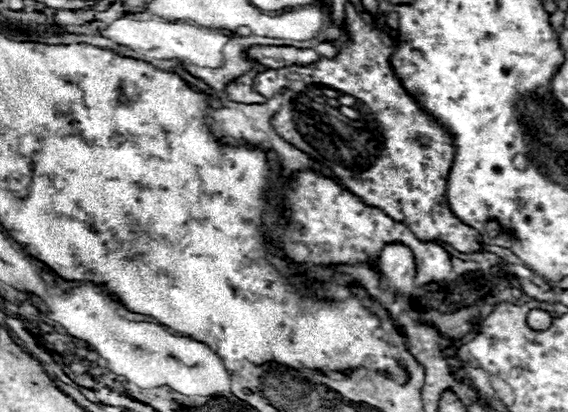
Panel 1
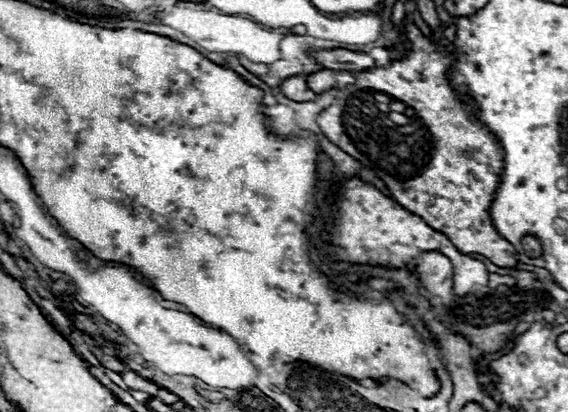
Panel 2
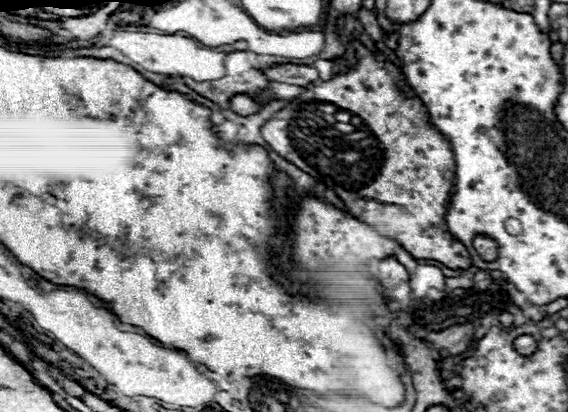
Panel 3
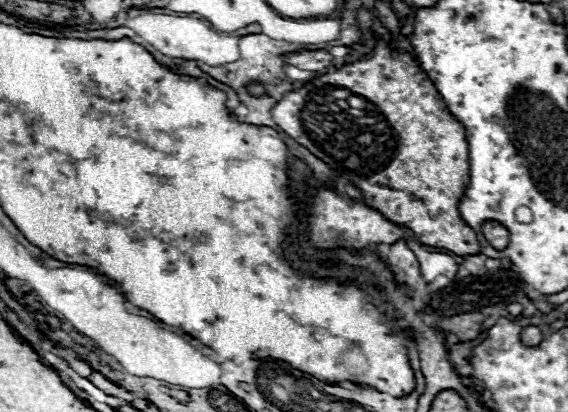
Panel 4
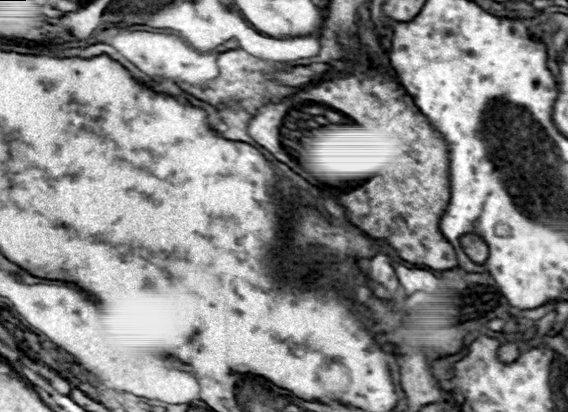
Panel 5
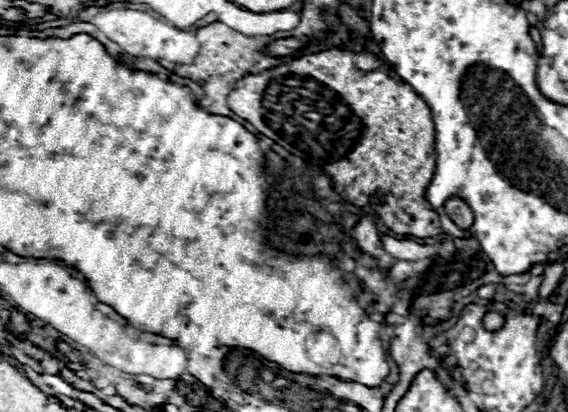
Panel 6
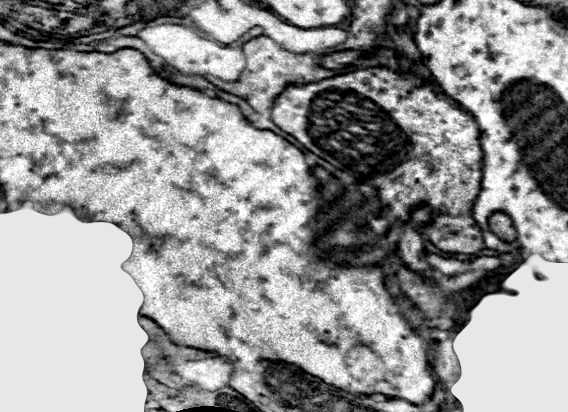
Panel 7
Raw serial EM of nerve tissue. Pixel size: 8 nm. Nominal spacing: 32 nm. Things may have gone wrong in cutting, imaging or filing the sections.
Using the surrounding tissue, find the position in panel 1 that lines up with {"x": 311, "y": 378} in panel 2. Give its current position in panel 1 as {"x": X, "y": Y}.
{"x": 284, "y": 378}

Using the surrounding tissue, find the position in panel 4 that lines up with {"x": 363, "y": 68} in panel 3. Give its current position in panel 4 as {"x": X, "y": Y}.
{"x": 377, "y": 54}

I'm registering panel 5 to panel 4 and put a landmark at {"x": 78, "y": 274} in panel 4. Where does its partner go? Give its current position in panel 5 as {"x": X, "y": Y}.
{"x": 57, "y": 291}

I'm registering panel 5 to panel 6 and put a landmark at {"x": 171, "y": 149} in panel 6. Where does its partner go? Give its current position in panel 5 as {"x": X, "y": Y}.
{"x": 188, "y": 174}

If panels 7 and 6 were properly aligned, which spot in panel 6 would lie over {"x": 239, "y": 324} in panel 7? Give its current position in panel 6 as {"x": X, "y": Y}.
{"x": 196, "y": 310}

